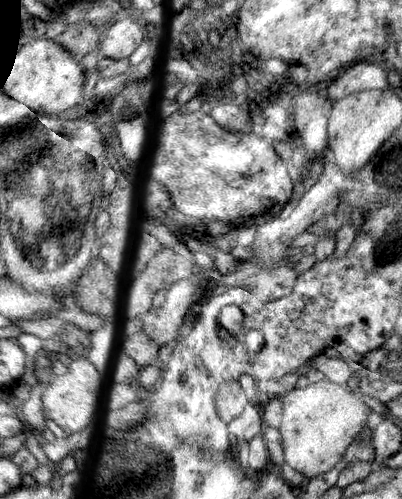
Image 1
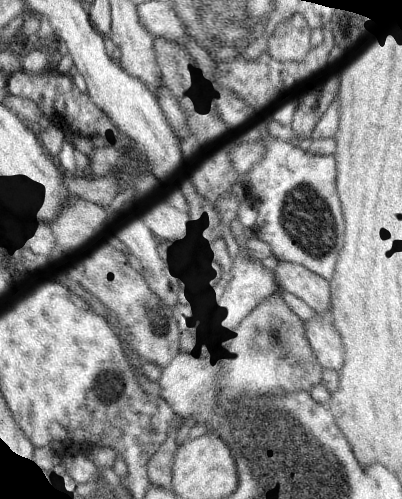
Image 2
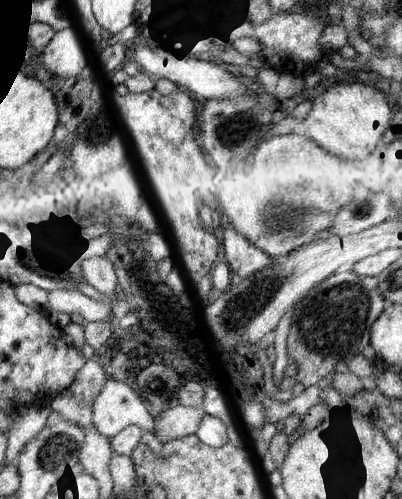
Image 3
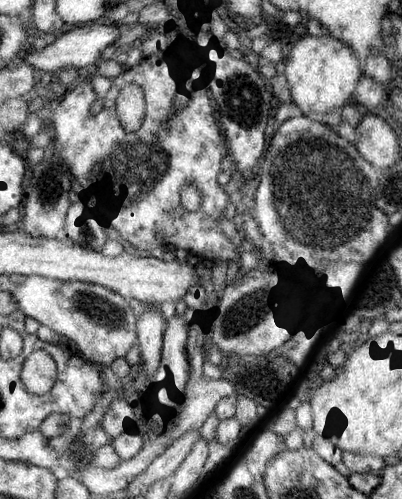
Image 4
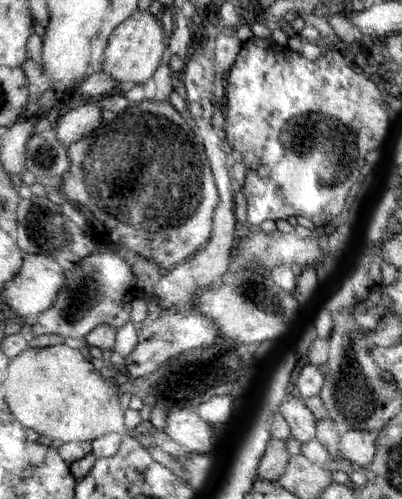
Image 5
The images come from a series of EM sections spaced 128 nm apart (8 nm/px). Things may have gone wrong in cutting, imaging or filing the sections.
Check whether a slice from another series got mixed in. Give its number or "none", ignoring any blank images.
2

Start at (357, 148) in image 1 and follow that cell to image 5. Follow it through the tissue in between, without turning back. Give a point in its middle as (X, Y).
(136, 48)

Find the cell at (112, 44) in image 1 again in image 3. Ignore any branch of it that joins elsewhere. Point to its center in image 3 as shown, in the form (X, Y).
(68, 53)

